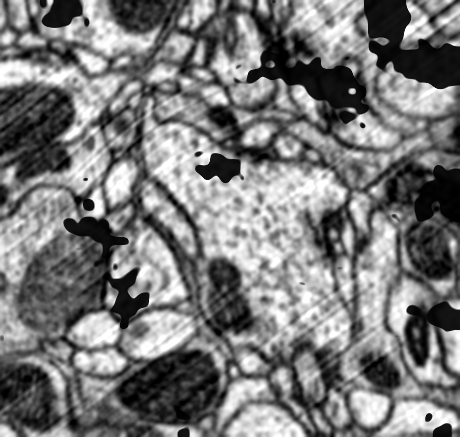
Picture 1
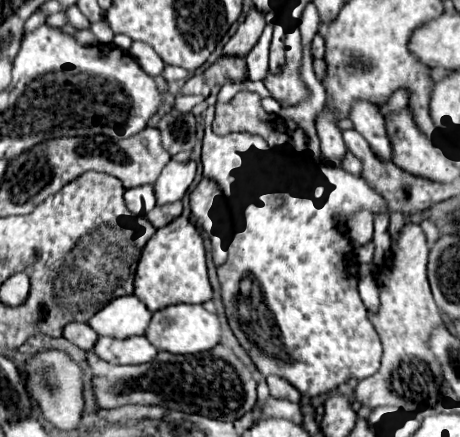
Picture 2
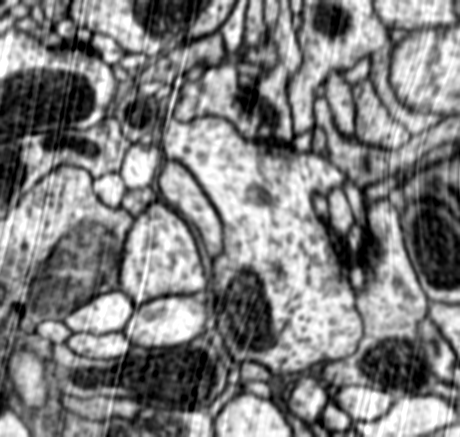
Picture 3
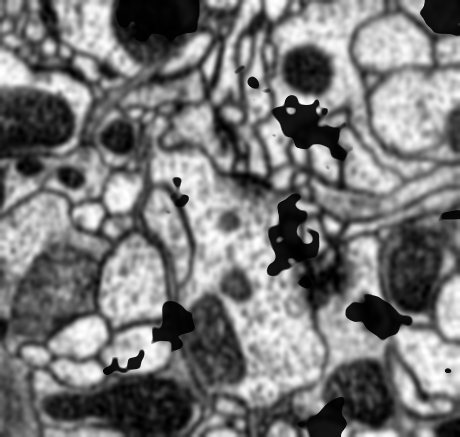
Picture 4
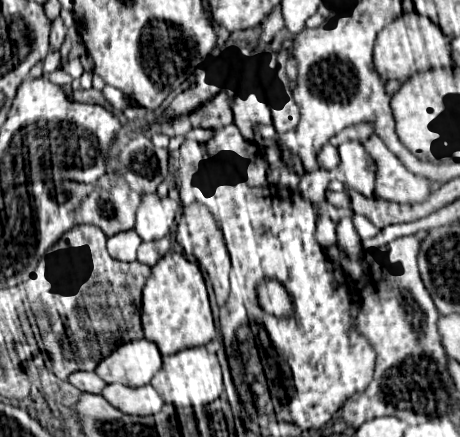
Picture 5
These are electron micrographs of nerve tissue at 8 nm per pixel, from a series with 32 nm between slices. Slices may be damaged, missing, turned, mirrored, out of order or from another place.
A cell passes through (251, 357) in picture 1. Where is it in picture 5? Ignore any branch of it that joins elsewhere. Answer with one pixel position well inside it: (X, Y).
(280, 430)

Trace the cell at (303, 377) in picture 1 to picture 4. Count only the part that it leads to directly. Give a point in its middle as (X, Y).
(283, 436)

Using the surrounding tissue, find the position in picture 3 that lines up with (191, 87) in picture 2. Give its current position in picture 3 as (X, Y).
(153, 73)

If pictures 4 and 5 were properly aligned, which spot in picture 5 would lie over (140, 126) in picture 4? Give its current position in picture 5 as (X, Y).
(167, 155)

